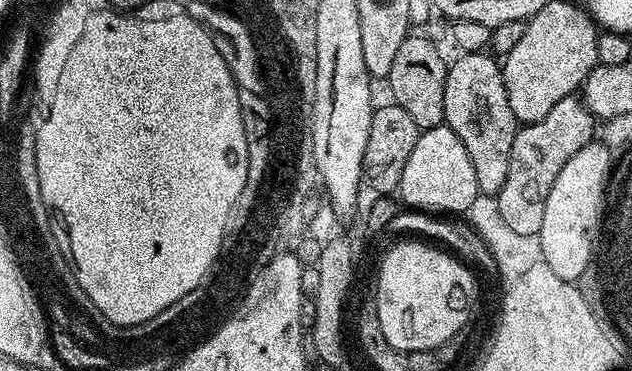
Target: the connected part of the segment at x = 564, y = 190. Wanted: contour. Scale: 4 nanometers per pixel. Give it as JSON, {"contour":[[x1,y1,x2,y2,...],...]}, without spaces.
{"contour":[[594,142,583,146,579,154,567,158,567,166,559,170,559,178,555,178,551,194,547,194,547,210,543,210,543,226,539,237,540,259,564,280,578,281,595,256,593,243,596,240,598,243,603,232,603,215,599,205,610,183,609,159,611,153,604,143]]}

